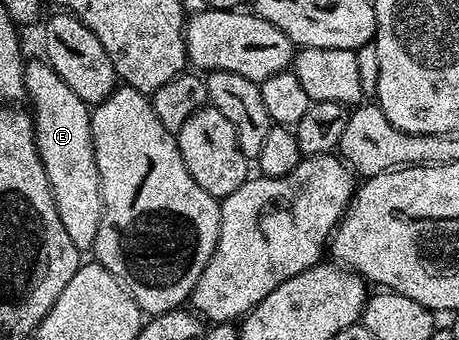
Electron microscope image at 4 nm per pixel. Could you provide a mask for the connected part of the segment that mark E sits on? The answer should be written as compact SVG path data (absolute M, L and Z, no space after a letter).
M39 62L24 64L24 89L27 102L32 102L30 114L34 120L36 148L50 181L52 200L58 209L62 229L66 229L70 241L74 241L81 253L88 253L95 248L98 225L104 212L100 174L92 148L92 111L47 62Z

